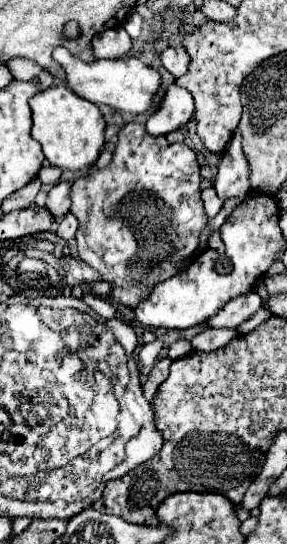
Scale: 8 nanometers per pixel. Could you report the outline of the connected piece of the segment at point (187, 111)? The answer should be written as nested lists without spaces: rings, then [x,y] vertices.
[[[171,86],[159,106],[159,110],[147,120],[145,128],[153,136],[165,136],[177,128],[185,128],[193,116],[193,98],[187,90]]]

